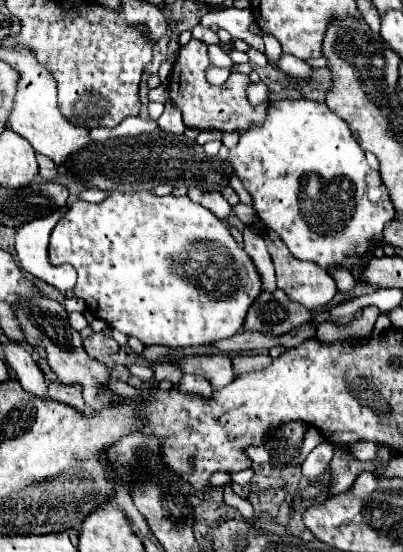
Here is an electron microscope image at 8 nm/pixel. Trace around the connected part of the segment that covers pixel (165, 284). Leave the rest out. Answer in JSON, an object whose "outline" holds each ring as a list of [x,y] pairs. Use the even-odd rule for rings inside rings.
{"outline":[[[138,190],[138,192],[112,192],[108,200],[102,204],[92,204],[92,202],[74,202],[64,220],[60,220],[54,230],[52,230],[52,244],[48,246],[48,258],[50,264],[60,266],[60,264],[72,264],[78,272],[78,282],[74,286],[74,296],[82,298],[90,312],[96,318],[102,318],[110,328],[138,338],[144,346],[160,344],[160,346],[170,346],[170,348],[180,348],[180,346],[198,346],[198,344],[214,344],[218,340],[230,338],[238,334],[244,328],[244,318],[248,314],[248,308],[254,304],[254,300],[262,294],[262,278],[252,262],[252,258],[244,252],[244,248],[232,238],[230,230],[226,228],[224,220],[216,218],[208,208],[192,202],[188,196],[156,196],[152,190]]]}

